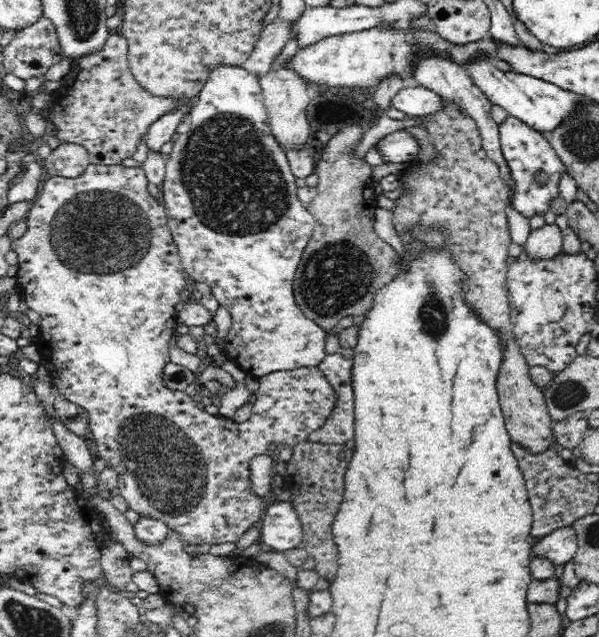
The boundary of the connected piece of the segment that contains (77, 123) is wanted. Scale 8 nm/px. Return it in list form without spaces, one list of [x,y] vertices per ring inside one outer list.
[[[119,32],[111,34],[99,51],[85,54],[73,60],[73,70],[61,80],[60,87],[50,94],[49,120],[55,124],[59,143],[73,143],[84,146],[90,162],[98,165],[121,165],[123,160],[133,158],[141,137],[148,132],[155,119],[163,118],[177,110],[182,102],[173,98],[161,98],[143,88],[134,77],[128,59],[128,43]]]

